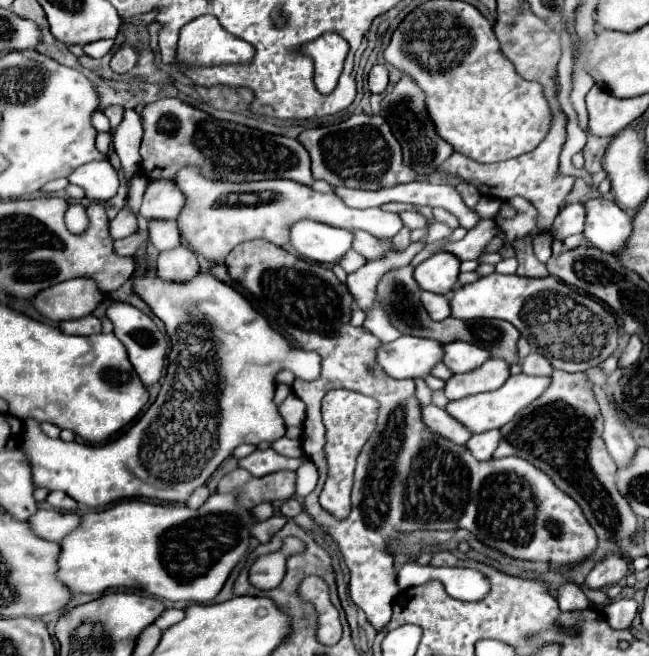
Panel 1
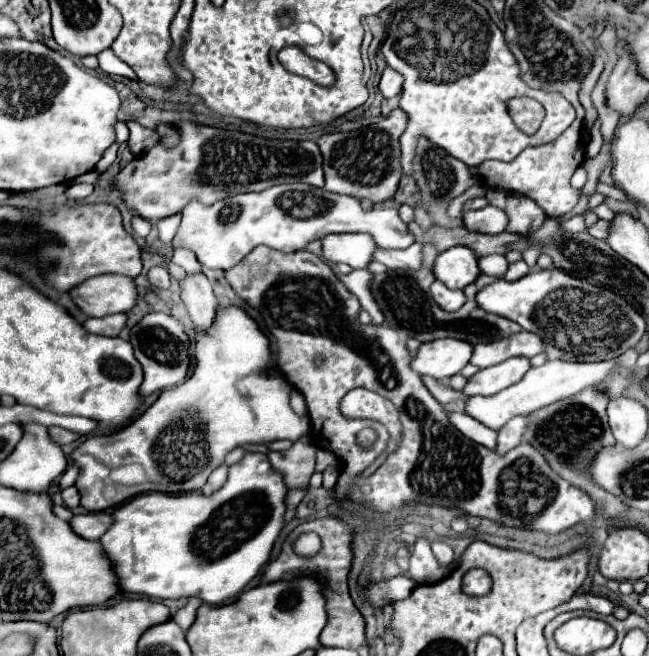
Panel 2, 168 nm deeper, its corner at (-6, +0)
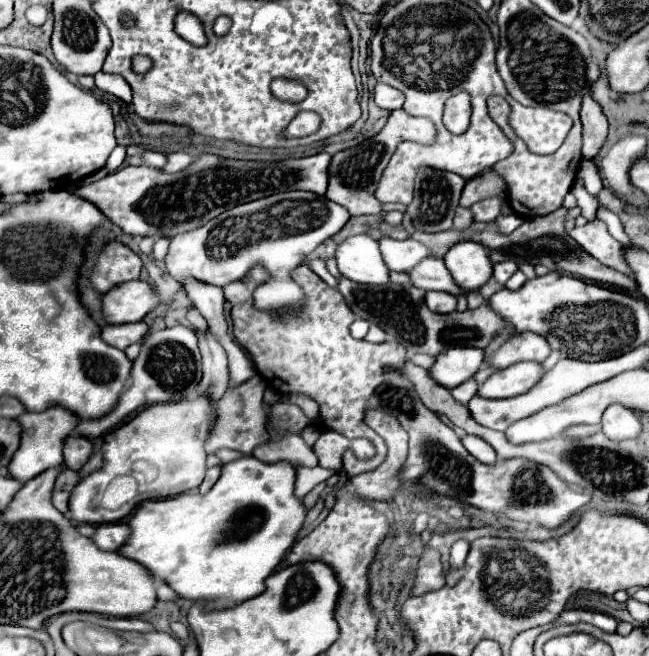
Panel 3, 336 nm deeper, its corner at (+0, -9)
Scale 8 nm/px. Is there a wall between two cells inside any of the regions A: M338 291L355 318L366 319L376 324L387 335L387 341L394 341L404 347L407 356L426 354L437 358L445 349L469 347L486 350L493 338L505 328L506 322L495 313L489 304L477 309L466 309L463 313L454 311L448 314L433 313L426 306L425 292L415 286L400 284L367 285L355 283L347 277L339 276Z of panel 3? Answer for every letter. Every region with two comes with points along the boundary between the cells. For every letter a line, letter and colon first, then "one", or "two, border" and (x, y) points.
A: one

